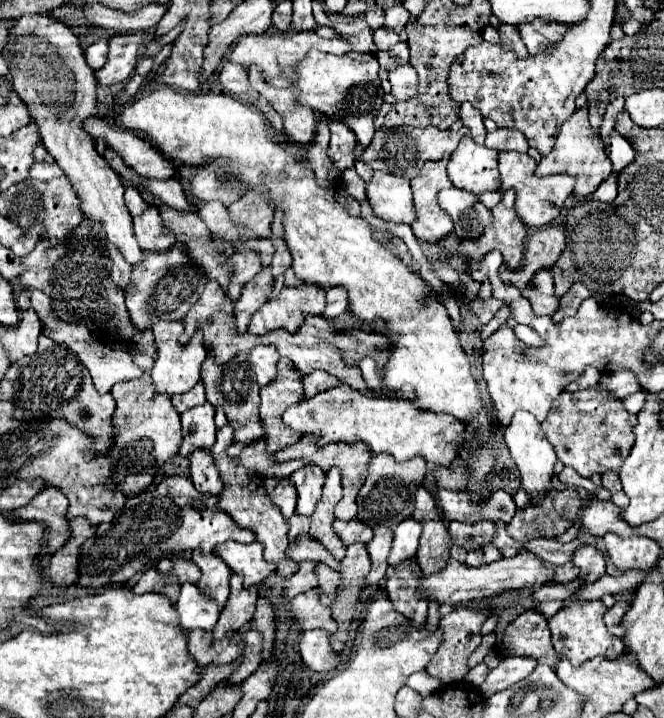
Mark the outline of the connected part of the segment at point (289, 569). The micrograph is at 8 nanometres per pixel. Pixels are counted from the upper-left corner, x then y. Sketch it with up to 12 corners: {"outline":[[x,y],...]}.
{"outline":[[230,425],[210,449],[224,489],[218,509],[264,545],[264,559],[288,577],[288,523],[262,479],[234,465]]}

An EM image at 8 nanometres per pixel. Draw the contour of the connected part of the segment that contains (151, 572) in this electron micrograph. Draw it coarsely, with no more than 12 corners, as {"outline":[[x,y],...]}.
{"outline":[[152,567],[134,585],[134,593],[162,593],[174,605],[178,581]]}

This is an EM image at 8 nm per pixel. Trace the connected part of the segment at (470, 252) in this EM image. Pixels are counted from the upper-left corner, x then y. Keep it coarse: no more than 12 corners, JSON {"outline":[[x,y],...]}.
{"outline":[[504,191],[492,225],[456,253],[470,267],[498,249],[510,269],[524,255],[526,227],[516,219],[516,193]]}

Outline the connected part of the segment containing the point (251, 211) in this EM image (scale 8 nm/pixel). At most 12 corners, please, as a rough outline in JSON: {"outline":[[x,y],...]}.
{"outline":[[258,193],[228,207],[234,225],[270,237],[272,207]]}

